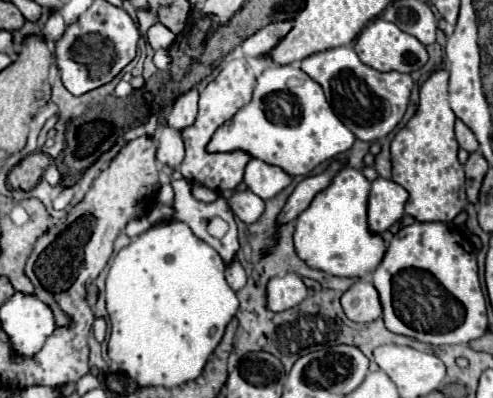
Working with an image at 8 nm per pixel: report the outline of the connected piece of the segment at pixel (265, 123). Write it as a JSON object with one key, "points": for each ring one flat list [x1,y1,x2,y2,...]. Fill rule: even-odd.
{"points":[[269,66,257,80,253,98,243,106,229,122,221,124,207,144,207,152,247,152,251,158,263,160,271,166,279,166,289,176,307,176,319,164,335,160,355,144,355,134,333,114,323,88,295,66],[279,96,287,96,293,102,293,124,289,132,279,128],[289,136,297,136,291,140]]}

